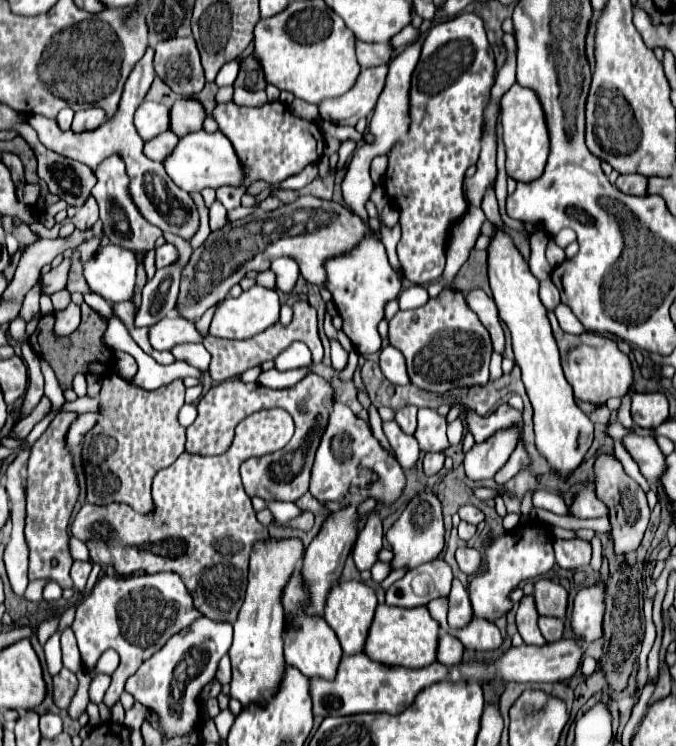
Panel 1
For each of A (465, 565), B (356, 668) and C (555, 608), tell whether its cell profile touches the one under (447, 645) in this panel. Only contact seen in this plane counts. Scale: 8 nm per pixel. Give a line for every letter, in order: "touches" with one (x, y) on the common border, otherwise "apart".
A: apart
B: touches (443, 663)
C: apart

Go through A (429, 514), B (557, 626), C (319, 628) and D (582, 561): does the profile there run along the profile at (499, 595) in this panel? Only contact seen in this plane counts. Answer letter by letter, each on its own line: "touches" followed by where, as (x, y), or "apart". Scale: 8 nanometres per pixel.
A: apart
B: apart
C: apart
D: touches (554, 552)

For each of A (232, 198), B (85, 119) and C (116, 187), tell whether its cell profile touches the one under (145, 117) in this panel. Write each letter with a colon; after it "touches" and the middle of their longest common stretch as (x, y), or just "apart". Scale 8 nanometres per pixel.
A: apart
B: apart
C: apart

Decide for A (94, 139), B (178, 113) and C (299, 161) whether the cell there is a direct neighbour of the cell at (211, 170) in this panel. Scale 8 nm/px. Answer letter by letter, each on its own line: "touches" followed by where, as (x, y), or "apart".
A: touches (173, 181)
B: touches (191, 132)
C: touches (234, 149)

